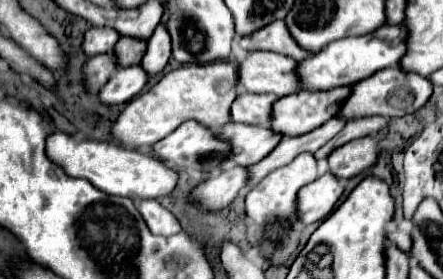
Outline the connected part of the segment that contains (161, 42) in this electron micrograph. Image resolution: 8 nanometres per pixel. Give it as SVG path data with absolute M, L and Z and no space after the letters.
M159 24L151 40L147 40L147 52L141 60L141 68L145 68L149 76L155 76L165 68L169 58L171 58L171 38L165 24Z

